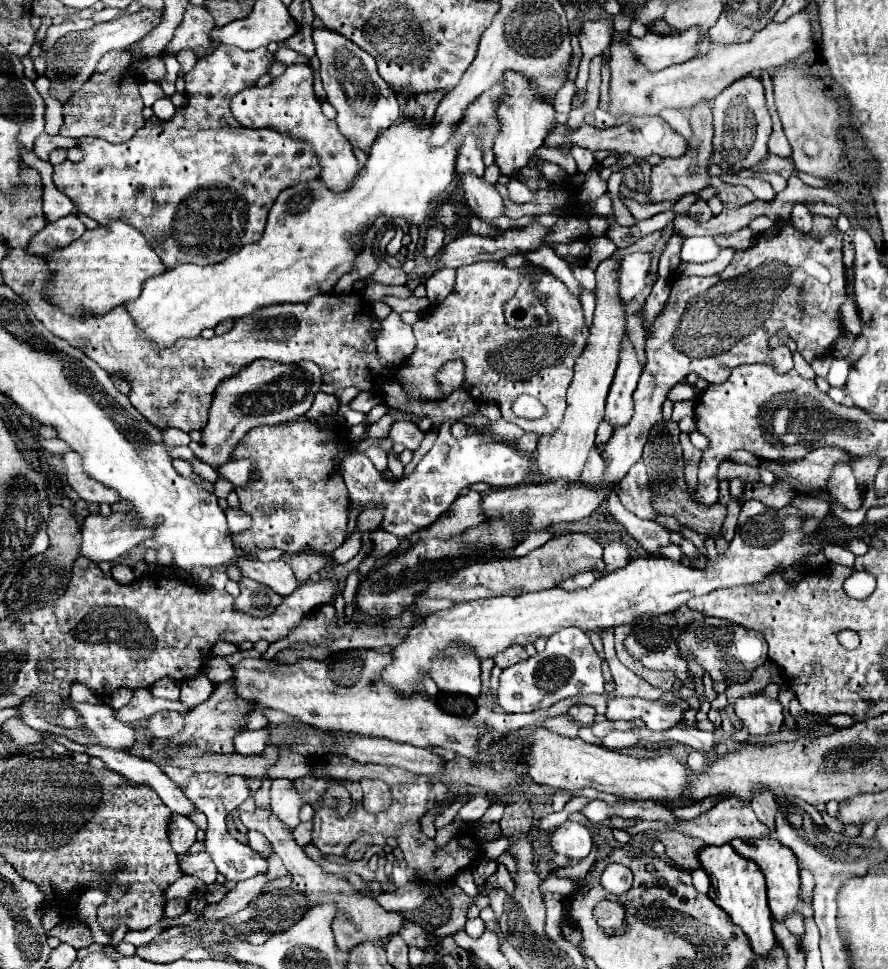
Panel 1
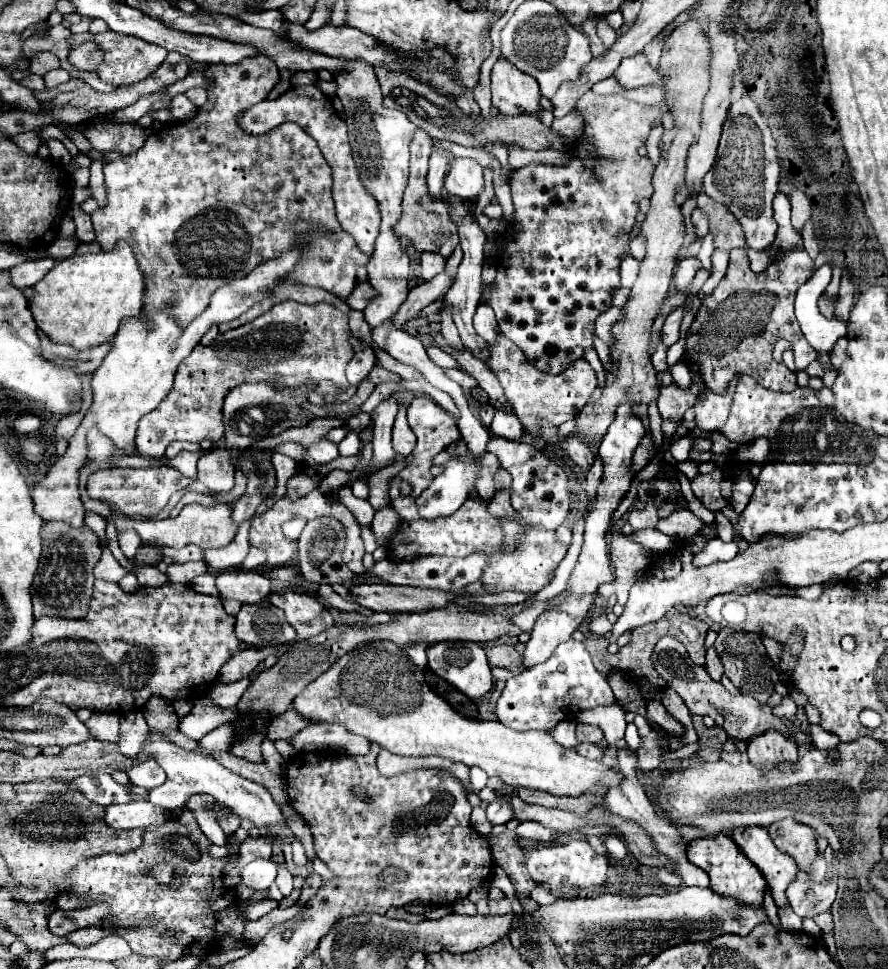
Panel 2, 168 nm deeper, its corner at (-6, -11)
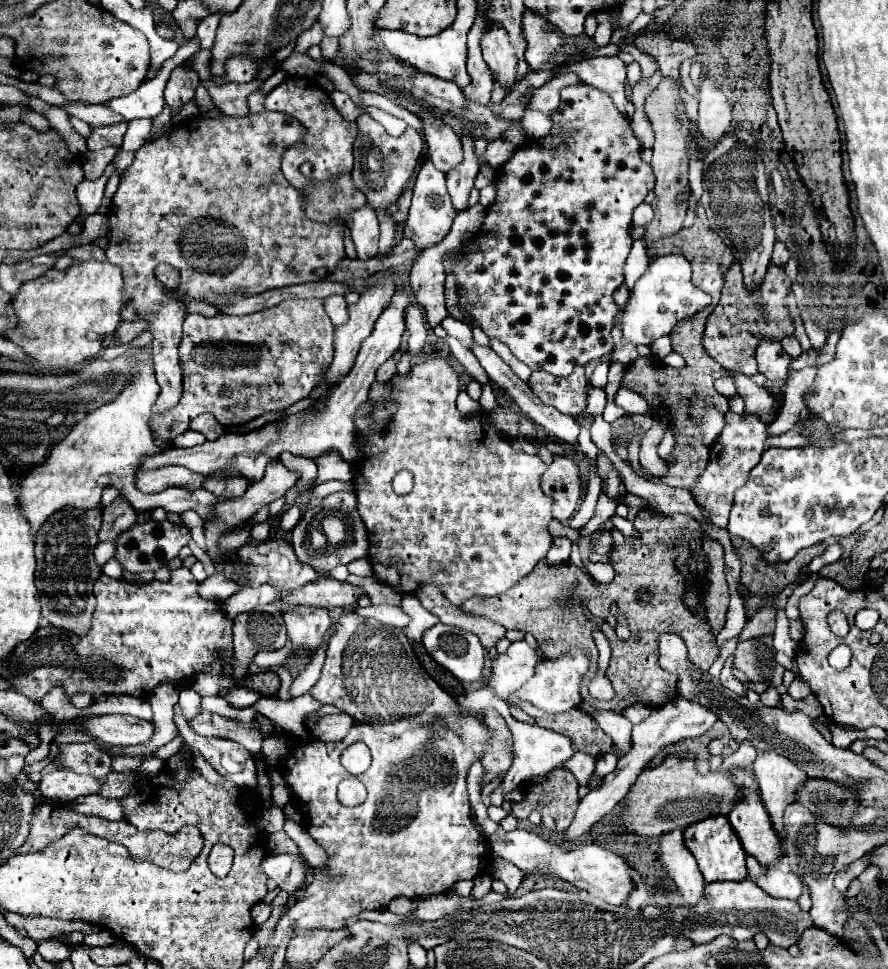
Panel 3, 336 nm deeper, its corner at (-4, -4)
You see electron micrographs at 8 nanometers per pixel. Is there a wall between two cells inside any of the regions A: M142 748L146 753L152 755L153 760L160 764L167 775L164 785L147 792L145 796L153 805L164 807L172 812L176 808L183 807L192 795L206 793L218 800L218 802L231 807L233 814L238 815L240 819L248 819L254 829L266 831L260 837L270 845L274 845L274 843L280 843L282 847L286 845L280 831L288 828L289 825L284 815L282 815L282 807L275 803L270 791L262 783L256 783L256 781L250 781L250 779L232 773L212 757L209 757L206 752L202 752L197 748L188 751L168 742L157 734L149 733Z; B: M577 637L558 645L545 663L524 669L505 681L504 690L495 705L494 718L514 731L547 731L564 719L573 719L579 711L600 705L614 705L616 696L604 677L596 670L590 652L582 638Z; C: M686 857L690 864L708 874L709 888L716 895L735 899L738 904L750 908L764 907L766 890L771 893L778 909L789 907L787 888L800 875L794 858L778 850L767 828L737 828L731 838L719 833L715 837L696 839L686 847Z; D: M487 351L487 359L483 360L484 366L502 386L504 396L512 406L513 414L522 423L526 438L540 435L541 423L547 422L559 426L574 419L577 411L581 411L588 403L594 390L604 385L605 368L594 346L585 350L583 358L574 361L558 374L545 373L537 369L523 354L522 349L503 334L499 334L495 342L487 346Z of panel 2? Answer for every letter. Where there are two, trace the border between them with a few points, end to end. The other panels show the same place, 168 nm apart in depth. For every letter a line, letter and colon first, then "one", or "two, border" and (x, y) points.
A: one
B: one
C: two, border (732, 837), (739, 850), (759, 870), (768, 889)
D: two, border (583, 357), (594, 371), (599, 386)

